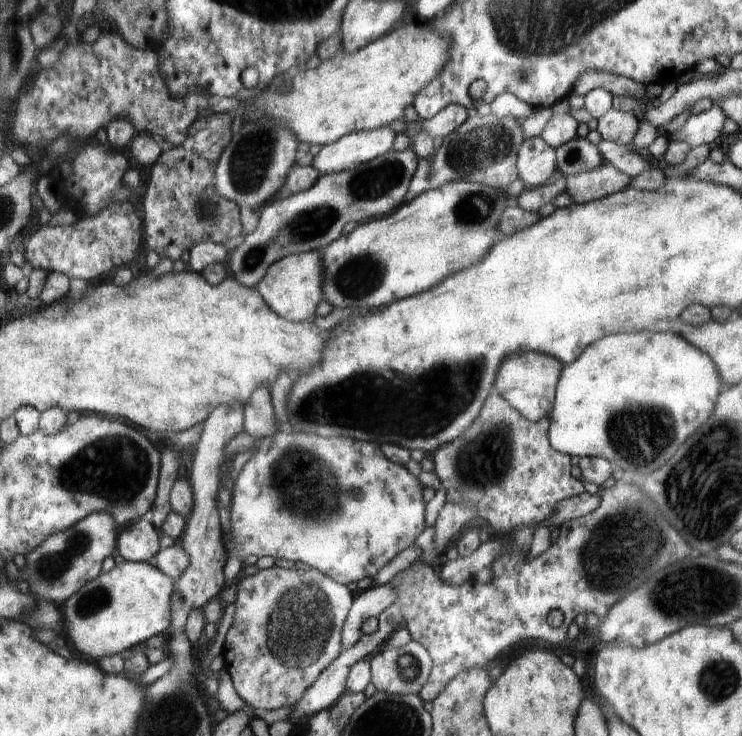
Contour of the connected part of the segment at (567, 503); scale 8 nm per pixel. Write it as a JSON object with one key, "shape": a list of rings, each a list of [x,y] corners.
{"shape":[[[584,491],[578,496],[565,498],[556,505],[555,513],[552,513],[545,525],[548,525],[551,529],[560,528],[568,521],[590,514],[599,505],[599,496],[600,492],[591,495]]]}

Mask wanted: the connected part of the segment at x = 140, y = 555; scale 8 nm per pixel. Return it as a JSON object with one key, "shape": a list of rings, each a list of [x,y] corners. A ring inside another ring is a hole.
{"shape":[[[140,519],[122,529],[118,553],[128,561],[154,562],[161,553],[160,530],[154,522]]]}

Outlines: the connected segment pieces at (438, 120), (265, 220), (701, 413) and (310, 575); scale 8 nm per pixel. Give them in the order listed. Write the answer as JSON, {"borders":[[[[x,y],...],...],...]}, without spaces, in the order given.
{"borders":[[[[448,105],[446,109],[436,114],[431,119],[423,119],[421,122],[409,123],[406,134],[412,141],[418,133],[429,134],[433,139],[436,136],[444,138],[447,134],[454,132],[468,118],[466,109],[460,105]]],[[[392,148],[388,153],[363,165],[358,165],[355,169],[323,174],[308,190],[294,193],[285,199],[273,200],[259,212],[259,223],[252,234],[248,234],[246,238],[230,248],[232,273],[229,276],[246,288],[256,287],[273,262],[288,255],[323,251],[331,242],[340,237],[342,228],[350,220],[361,224],[392,214],[406,202],[405,194],[418,163],[419,158],[411,148],[403,151],[396,151]]],[[[670,330],[665,333],[642,331],[630,334],[608,334],[606,337],[594,342],[578,360],[564,366],[562,376],[559,378],[558,388],[555,390],[555,404],[552,405],[551,413],[548,416],[551,419],[550,443],[562,454],[576,455],[580,456],[580,458],[600,457],[613,462],[618,468],[622,466],[624,470],[654,472],[662,464],[666,464],[674,456],[674,452],[680,448],[680,444],[684,444],[684,440],[692,432],[696,432],[696,428],[714,412],[716,401],[723,388],[722,379],[719,377],[718,367],[715,362],[703,350],[689,343],[687,339],[678,333]]],[[[272,567],[269,569],[259,569],[258,573],[247,576],[238,584],[238,594],[235,601],[236,614],[232,626],[226,634],[223,646],[222,662],[225,664],[225,670],[231,674],[231,679],[236,689],[237,695],[244,701],[248,707],[264,708],[264,710],[276,710],[282,706],[292,706],[297,704],[304,696],[309,687],[315,684],[320,678],[324,669],[331,665],[335,658],[339,657],[342,652],[342,632],[343,626],[346,624],[347,614],[350,612],[352,605],[355,604],[358,589],[353,585],[344,586],[343,583],[337,583],[335,579],[331,579],[328,575],[322,574],[319,570],[290,570],[281,567]]]]}

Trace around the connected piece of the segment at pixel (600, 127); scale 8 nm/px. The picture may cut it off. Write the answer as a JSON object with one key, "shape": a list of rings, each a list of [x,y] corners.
{"shape":[[[612,108],[597,121],[597,130],[603,141],[630,146],[636,136],[640,118],[636,112],[629,113]]]}

